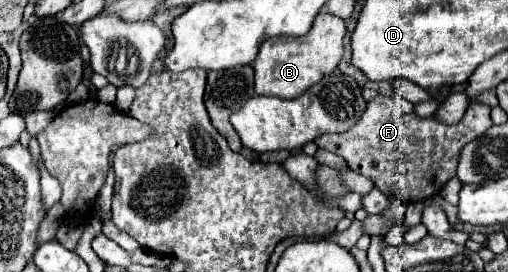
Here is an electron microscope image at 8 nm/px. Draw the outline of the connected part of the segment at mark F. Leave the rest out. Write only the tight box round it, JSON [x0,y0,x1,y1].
[314,96,490,202]

